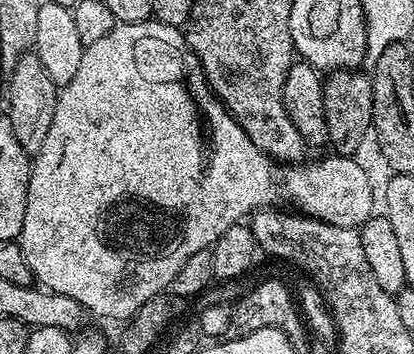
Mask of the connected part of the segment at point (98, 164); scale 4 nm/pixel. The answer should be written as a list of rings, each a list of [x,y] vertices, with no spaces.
[[[152,17],[142,23],[117,23],[111,29],[111,33],[107,33],[107,37],[88,44],[82,50],[75,77],[71,77],[71,81],[60,88],[55,105],[55,121],[51,121],[51,129],[47,129],[47,141],[43,141],[43,149],[36,152],[32,160],[27,209],[23,213],[23,229],[19,240],[21,255],[34,280],[44,290],[54,291],[56,295],[66,295],[79,301],[79,305],[85,308],[90,316],[131,320],[145,302],[172,288],[174,277],[179,273],[183,261],[191,257],[191,253],[210,250],[215,240],[223,233],[223,229],[227,229],[232,223],[242,222],[262,209],[269,209],[274,205],[288,205],[313,219],[354,229],[360,229],[374,214],[373,187],[369,184],[368,173],[356,163],[356,158],[329,153],[326,159],[317,159],[314,163],[302,161],[282,165],[270,155],[264,155],[247,137],[237,120],[217,101],[206,105],[204,123],[201,120],[201,111],[193,100],[193,91],[189,88],[189,67],[185,64],[185,58],[188,60],[190,55],[189,44],[185,42],[184,34],[176,27],[159,23]]]

